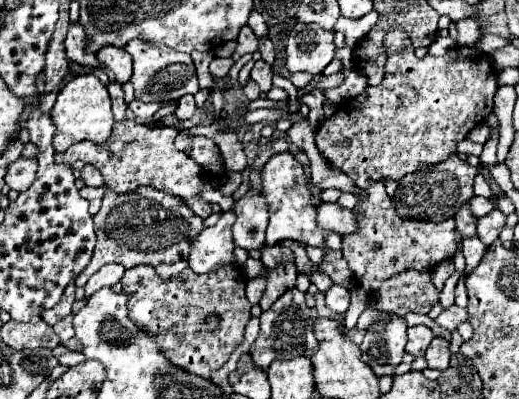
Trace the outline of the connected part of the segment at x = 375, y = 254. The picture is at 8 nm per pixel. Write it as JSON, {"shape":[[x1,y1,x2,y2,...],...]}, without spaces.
{"shape":[[385,181,371,183,369,187,359,191,359,207,353,211,357,215,357,233,343,235,341,251,355,279,369,295,379,289,383,279,389,279,405,269,431,271,437,263,441,263,443,259,451,259,457,251,454,218,446,219,443,223,401,219,395,213,395,207,385,191]]}

